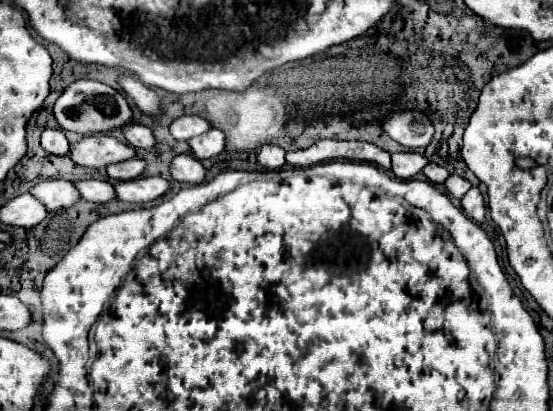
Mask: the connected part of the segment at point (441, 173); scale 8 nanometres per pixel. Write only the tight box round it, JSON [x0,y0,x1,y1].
[423,162,449,184]

